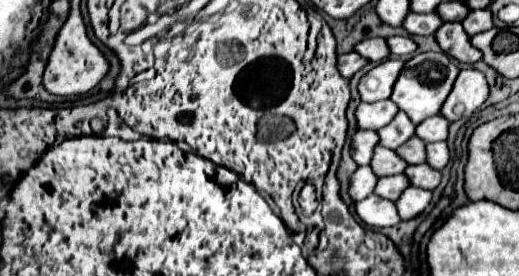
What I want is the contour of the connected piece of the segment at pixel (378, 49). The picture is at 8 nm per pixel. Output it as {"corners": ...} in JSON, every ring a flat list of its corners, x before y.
{"corners":[[373,37,373,39,365,39,365,41,359,41,355,45,355,53,359,53,363,59,367,61,383,61,389,57,387,53,387,45,385,45,385,39,381,37]]}

